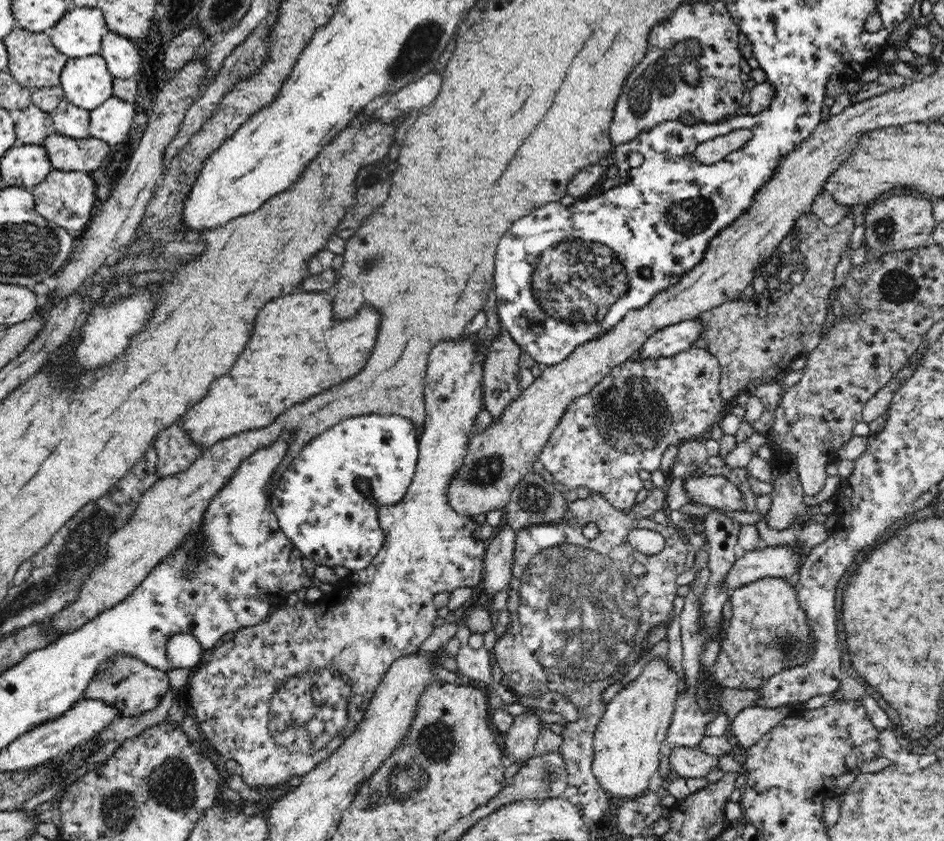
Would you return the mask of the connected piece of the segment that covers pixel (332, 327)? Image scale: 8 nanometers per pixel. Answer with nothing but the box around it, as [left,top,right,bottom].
[180,291,380,447]

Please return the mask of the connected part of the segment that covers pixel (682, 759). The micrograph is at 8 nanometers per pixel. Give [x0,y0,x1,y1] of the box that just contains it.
[669,747,719,779]

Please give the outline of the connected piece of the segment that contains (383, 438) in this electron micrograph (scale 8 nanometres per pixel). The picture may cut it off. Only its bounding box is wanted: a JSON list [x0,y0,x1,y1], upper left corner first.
[269,414,420,573]

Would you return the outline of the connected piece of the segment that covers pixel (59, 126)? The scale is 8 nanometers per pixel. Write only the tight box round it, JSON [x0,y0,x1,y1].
[50,99,89,140]

